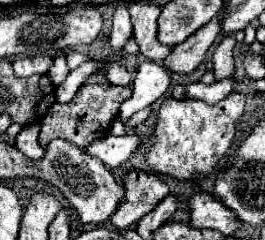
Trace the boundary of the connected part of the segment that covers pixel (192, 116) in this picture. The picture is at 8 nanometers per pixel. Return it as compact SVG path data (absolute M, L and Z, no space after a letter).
M232 92L214 106L202 100L162 100L158 110L158 122L154 128L156 144L146 154L148 166L158 174L178 180L188 180L196 174L210 174L234 140L236 122L244 112L244 104L246 96L238 92Z

